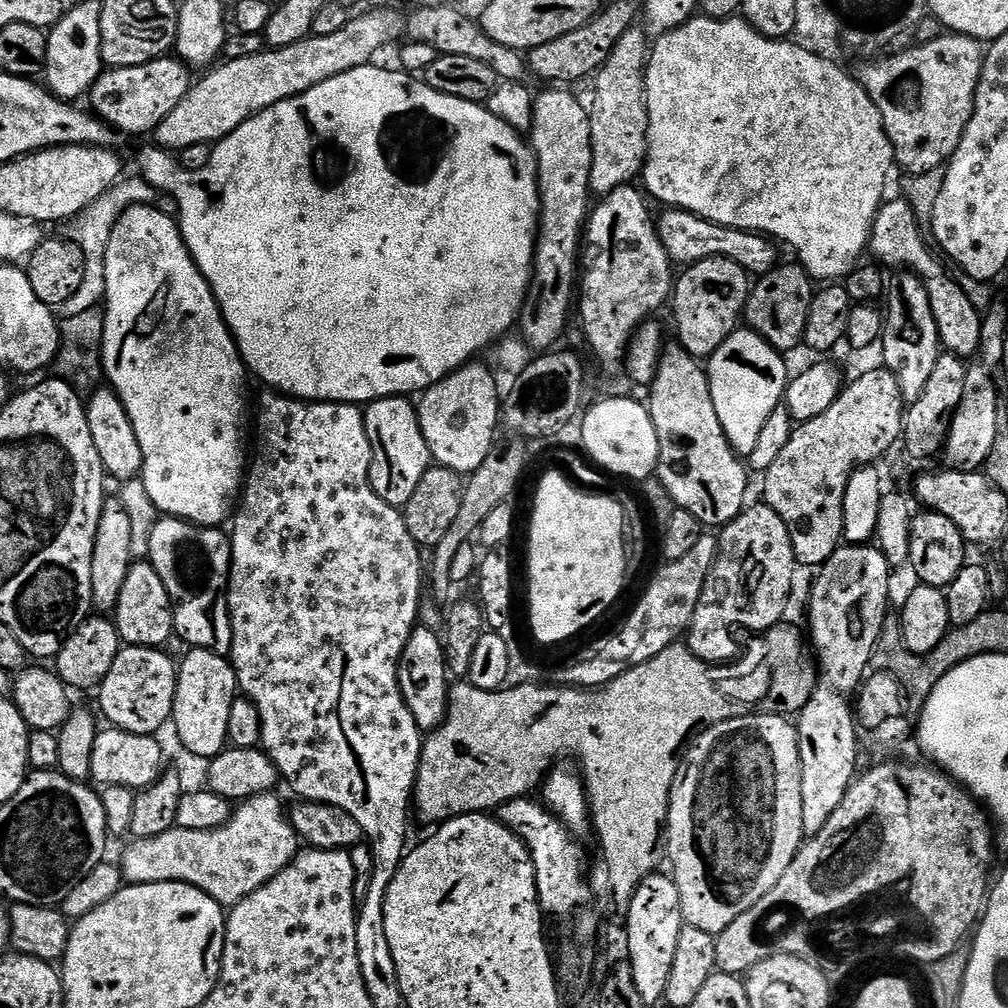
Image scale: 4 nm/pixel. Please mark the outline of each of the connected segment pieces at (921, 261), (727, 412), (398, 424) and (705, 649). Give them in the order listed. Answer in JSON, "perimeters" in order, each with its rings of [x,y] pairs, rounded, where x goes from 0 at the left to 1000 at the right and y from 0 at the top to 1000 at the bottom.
{"perimeters":[[[[881,196],[874,201],[865,221],[863,250],[870,254],[868,257],[874,263],[882,262],[885,268],[900,264],[916,278],[936,348],[953,355],[967,354],[972,348],[974,312],[958,296],[953,285],[941,276],[938,263],[929,259],[930,251],[921,247],[917,234],[918,231],[911,224],[911,216],[907,216],[907,208],[903,208],[903,204],[895,196]]],[[[741,323],[725,329],[720,335],[720,339],[716,339],[716,343],[712,343],[709,351],[701,354],[700,368],[704,395],[708,395],[708,407],[712,411],[712,419],[716,419],[716,427],[720,431],[724,442],[735,454],[740,454],[744,450],[744,446],[748,446],[748,442],[752,442],[752,434],[761,423],[764,411],[768,411],[768,407],[775,404],[784,376],[782,361],[778,357],[781,356],[771,349],[768,343],[764,343],[753,331]]],[[[384,393],[378,397],[369,398],[360,406],[360,410],[363,435],[367,435],[367,446],[369,447],[369,461],[365,471],[365,477],[369,480],[369,487],[373,488],[375,494],[379,494],[390,504],[400,505],[401,500],[407,498],[407,493],[415,483],[415,478],[419,478],[419,470],[423,470],[423,466],[430,459],[425,439],[419,431],[414,402],[408,396],[400,393]]],[[[751,498],[747,504],[746,501],[739,503],[713,529],[710,556],[698,578],[688,613],[683,618],[684,645],[701,659],[713,661],[729,656],[735,643],[733,637],[726,634],[733,623],[745,629],[757,629],[779,614],[790,566],[790,551],[780,518],[772,514],[763,500]]]]}

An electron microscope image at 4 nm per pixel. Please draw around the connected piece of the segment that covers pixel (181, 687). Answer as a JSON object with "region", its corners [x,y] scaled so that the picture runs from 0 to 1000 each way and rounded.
{"region":[[[190,643],[184,649],[177,659],[170,717],[175,718],[175,730],[188,749],[199,750],[199,755],[205,756],[222,745],[226,738],[228,700],[235,690],[234,667],[223,652],[203,643]]]}

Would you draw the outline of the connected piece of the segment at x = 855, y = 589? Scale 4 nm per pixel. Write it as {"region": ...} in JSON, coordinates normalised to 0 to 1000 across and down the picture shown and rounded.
{"region":[[[833,542],[813,564],[813,572],[806,583],[801,626],[805,642],[806,639],[810,642],[812,678],[788,718],[796,772],[796,815],[802,831],[819,819],[851,766],[851,717],[846,699],[841,699],[841,689],[846,686],[845,690],[854,682],[866,658],[877,614],[883,609],[881,566],[882,558],[872,543]]]}

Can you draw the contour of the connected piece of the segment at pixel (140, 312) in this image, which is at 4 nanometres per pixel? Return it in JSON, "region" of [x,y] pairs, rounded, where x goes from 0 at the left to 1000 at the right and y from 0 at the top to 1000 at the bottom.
{"region":[[[136,200],[130,206],[120,211],[113,224],[105,252],[103,253],[103,267],[105,268],[105,288],[102,301],[107,302],[102,307],[104,312],[103,343],[101,346],[101,369],[111,388],[117,391],[122,399],[125,411],[133,423],[133,431],[137,431],[137,442],[141,442],[143,467],[141,475],[145,489],[163,512],[174,512],[177,516],[188,516],[189,520],[197,520],[200,524],[217,524],[227,515],[228,505],[235,499],[240,488],[240,481],[244,475],[244,448],[242,452],[242,416],[246,409],[242,404],[246,401],[246,377],[248,370],[242,356],[238,354],[238,344],[230,334],[230,328],[218,311],[216,300],[212,296],[209,284],[196,268],[192,256],[187,251],[183,243],[183,233],[179,230],[179,223],[163,210],[155,206],[146,206],[146,201]]]}

